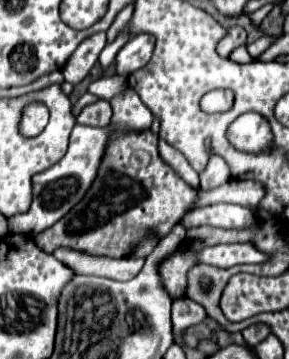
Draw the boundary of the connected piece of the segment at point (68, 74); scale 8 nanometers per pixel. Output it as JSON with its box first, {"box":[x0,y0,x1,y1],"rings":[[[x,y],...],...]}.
{"box":[62,54,100,84],"rings":[[[72,54],[72,58],[66,62],[66,68],[62,70],[64,80],[70,84],[82,82],[90,68],[98,62],[98,56],[100,54]]]}

